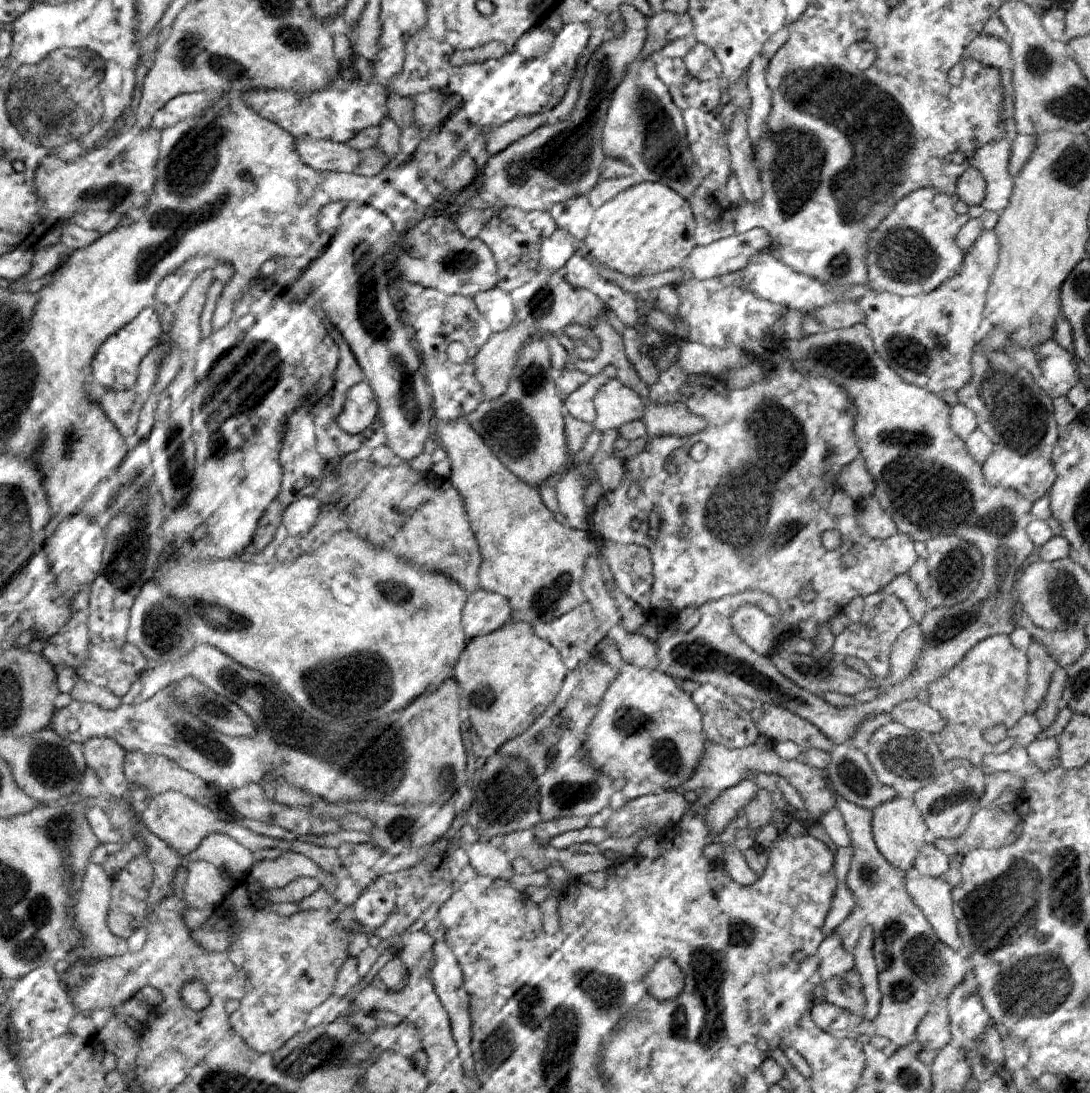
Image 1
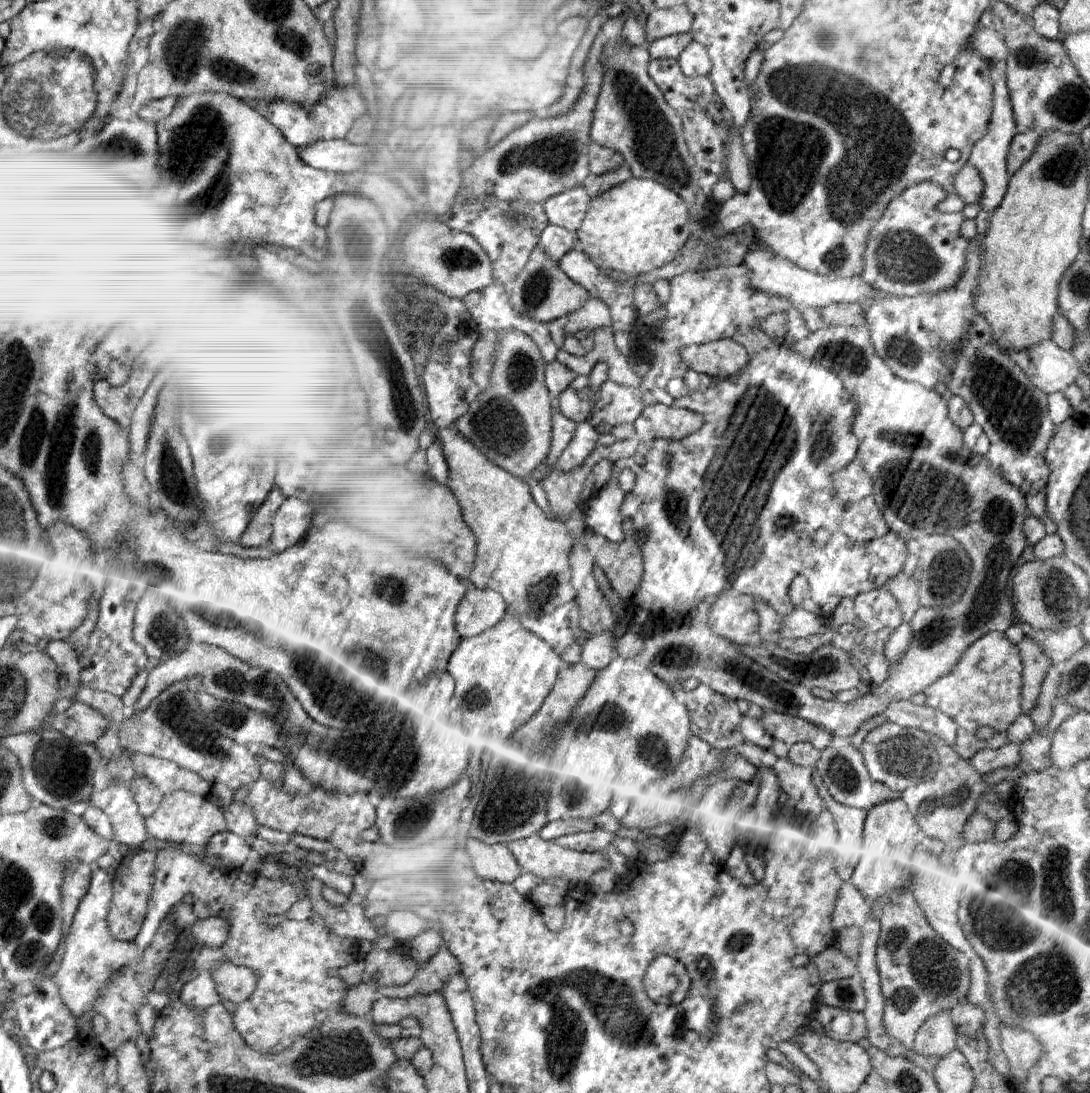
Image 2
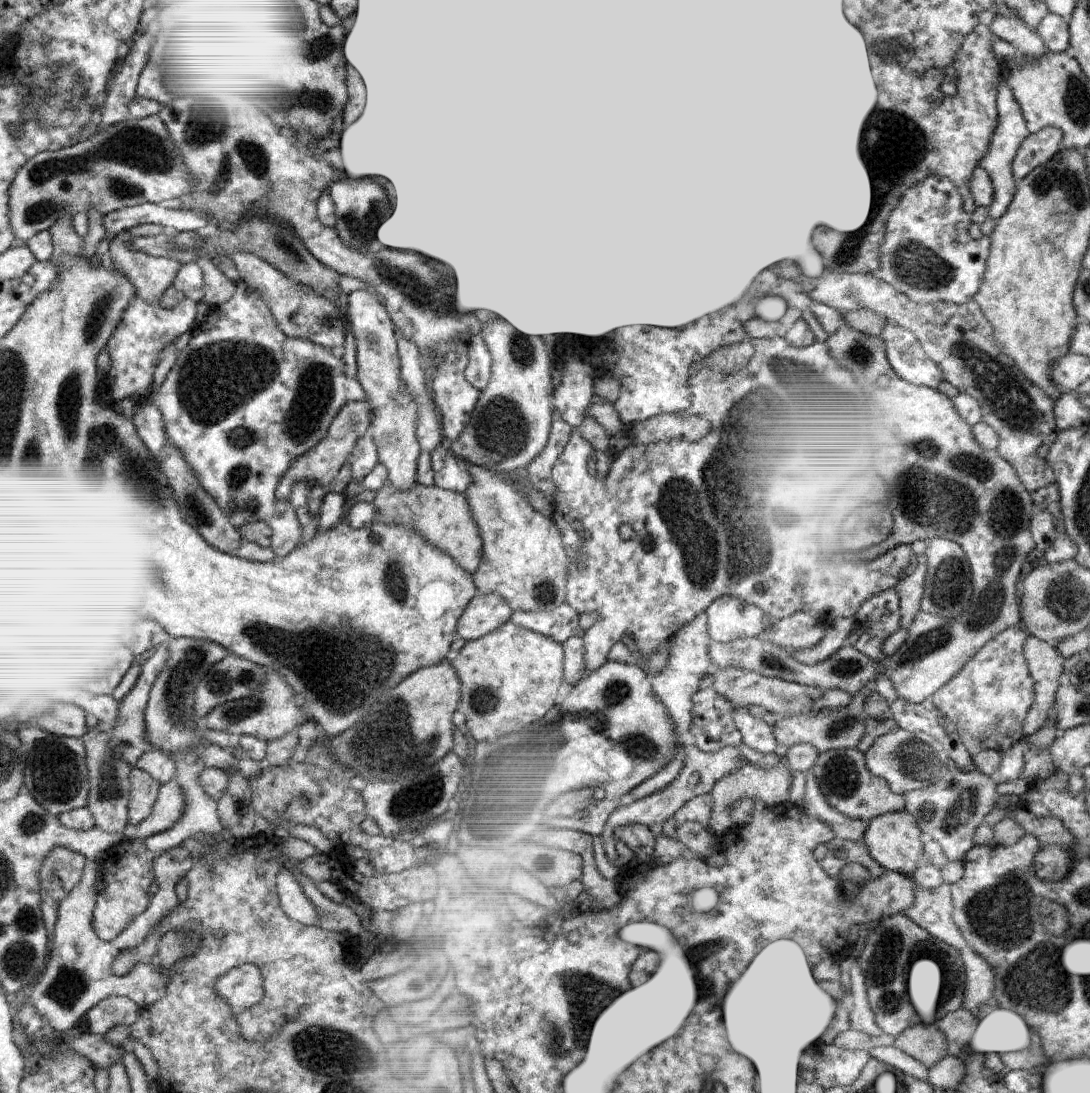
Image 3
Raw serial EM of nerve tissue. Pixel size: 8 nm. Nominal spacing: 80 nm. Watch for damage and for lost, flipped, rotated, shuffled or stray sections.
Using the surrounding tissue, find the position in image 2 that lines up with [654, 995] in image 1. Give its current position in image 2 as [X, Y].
[660, 997]

